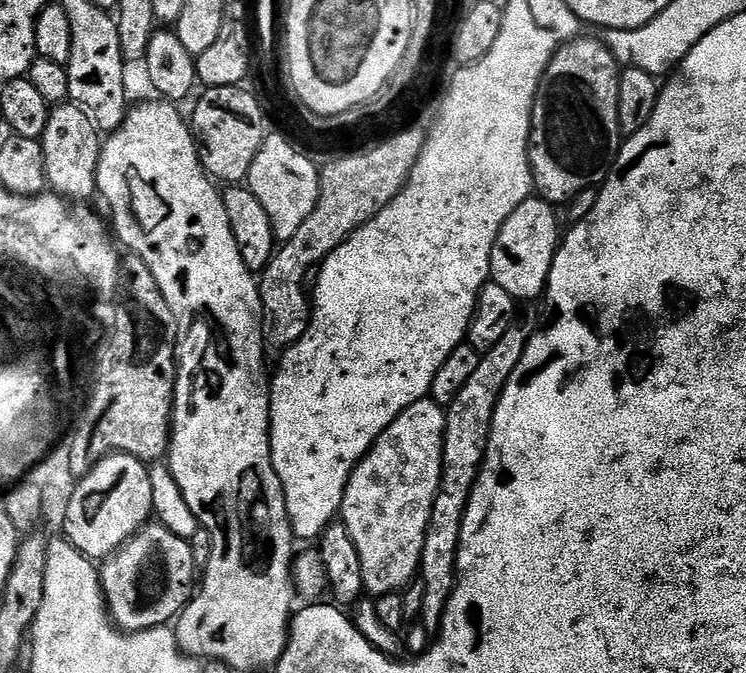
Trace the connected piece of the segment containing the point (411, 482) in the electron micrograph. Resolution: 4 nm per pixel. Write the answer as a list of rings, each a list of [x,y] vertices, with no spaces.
[[[431,398],[414,402],[374,442],[371,450],[362,457],[350,474],[342,498],[339,519],[353,539],[362,564],[364,592],[379,598],[391,592],[403,593],[417,579],[422,558],[422,546],[426,542],[426,530],[430,526],[430,510],[434,510],[434,498],[440,489],[444,469],[444,431],[446,412]]]

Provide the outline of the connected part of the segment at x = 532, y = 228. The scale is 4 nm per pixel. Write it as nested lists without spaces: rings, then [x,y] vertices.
[[[530,198],[506,218],[492,247],[491,279],[517,302],[536,300],[545,295],[548,275],[562,239],[562,227],[556,221],[557,209],[547,200]]]

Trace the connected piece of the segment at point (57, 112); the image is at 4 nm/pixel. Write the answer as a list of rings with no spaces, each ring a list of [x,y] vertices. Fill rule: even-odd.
[[[57,104],[49,111],[46,130],[40,140],[44,151],[44,178],[53,193],[72,202],[88,202],[97,195],[96,171],[102,136],[87,113],[77,104]]]

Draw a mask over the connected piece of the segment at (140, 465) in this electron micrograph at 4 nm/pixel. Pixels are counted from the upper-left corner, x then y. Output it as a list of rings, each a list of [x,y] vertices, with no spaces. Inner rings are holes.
[[[125,452],[105,455],[84,477],[64,508],[63,535],[93,562],[103,561],[125,544],[138,529],[149,523],[156,492],[152,489],[149,465]]]

